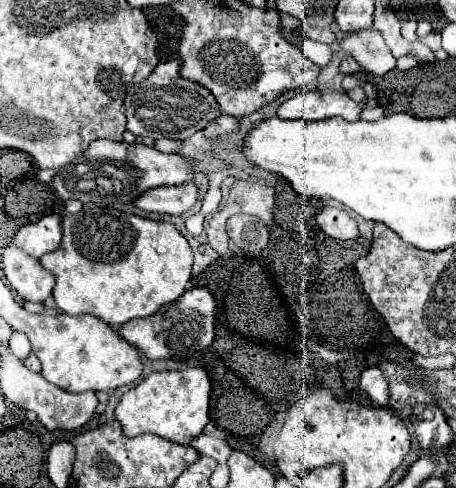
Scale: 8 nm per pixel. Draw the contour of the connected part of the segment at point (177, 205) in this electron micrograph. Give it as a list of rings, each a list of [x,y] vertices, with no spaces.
[[[186,182],[182,186],[160,186],[146,190],[132,204],[146,212],[158,214],[182,214],[196,204],[198,188],[194,182]]]

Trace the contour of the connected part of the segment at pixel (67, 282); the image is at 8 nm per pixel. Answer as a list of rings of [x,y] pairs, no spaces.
[[[94,206],[78,214],[64,216],[62,230],[64,238],[60,248],[40,258],[42,266],[56,276],[52,296],[62,312],[92,314],[112,328],[118,328],[132,318],[152,316],[162,304],[174,302],[184,294],[194,258],[186,238],[174,228],[174,224]]]

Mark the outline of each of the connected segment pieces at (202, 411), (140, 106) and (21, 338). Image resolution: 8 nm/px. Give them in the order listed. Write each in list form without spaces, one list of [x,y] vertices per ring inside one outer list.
[[[186,368],[186,370],[168,370],[152,372],[136,388],[128,390],[116,406],[116,420],[122,422],[124,434],[130,438],[152,432],[162,438],[168,438],[178,444],[190,444],[192,438],[202,434],[208,424],[208,406],[210,406],[210,378],[204,368]]]
[[[178,60],[162,62],[152,70],[152,74],[146,80],[128,88],[124,96],[124,108],[126,108],[126,118],[128,118],[126,128],[134,136],[142,136],[142,138],[150,136],[154,140],[158,138],[186,140],[194,132],[204,130],[206,124],[212,122],[220,114],[212,94],[208,94],[204,86],[180,78],[178,66],[180,66]]]
[[[16,330],[10,336],[10,348],[12,348],[12,352],[16,354],[18,360],[24,360],[30,354],[30,340],[28,340],[28,336],[24,332]]]

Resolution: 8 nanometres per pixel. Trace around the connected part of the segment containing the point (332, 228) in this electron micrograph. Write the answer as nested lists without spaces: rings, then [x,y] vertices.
[[[322,208],[316,216],[318,226],[326,232],[326,236],[336,240],[354,240],[358,238],[358,224],[348,216],[348,212],[340,208]]]

